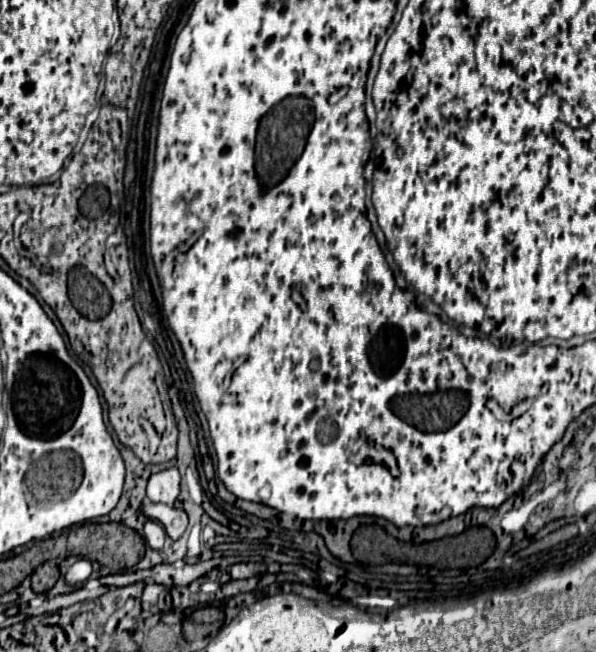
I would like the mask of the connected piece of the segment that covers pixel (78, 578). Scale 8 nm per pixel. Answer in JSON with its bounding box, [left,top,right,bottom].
[65,559,91,585]

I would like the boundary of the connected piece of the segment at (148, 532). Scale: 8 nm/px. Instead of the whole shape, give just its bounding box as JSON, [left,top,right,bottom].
[145,521,165,549]

